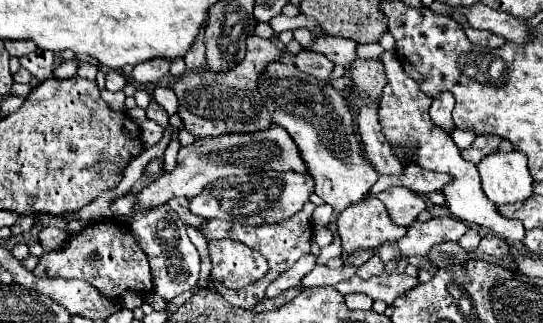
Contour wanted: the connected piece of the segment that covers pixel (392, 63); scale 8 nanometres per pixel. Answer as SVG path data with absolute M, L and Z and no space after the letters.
M382 52L380 62L384 64L388 82L386 82L382 100L380 100L378 118L380 118L380 126L384 130L384 138L390 144L390 148L392 150L410 150L412 154L404 158L406 164L424 166L424 170L436 170L436 172L446 172L446 174L454 176L454 194L446 194L446 206L450 208L450 212L454 216L458 216L464 222L472 222L472 224L490 228L496 236L504 238L508 244L522 242L524 232L526 232L524 226L516 220L502 218L496 212L494 202L488 202L488 198L484 196L484 192L480 188L480 176L478 176L476 164L466 162L460 156L460 150L452 142L452 138L442 128L432 124L432 120L428 116L428 108L430 108L432 100L420 92L418 84L412 82L412 78L408 78L404 74L404 68L402 68L400 60L396 58L396 54Z

